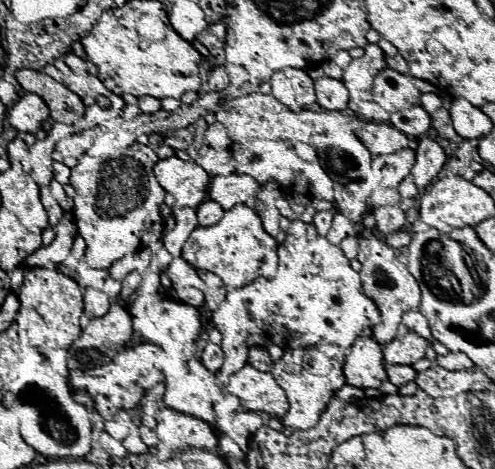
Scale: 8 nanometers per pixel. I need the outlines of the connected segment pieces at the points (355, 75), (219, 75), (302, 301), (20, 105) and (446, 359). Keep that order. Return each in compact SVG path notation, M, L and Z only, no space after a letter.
M367 44L365 46L365 56L353 58L345 68L343 68L343 82L349 88L357 90L371 90L375 72L383 68L383 56L381 48L377 44Z
M215 66L209 74L209 88L211 90L225 90L229 86L229 78L223 66Z
M293 220L285 232L285 240L277 244L279 254L279 276L277 280L257 276L241 288L233 288L225 294L219 308L213 312L213 324L221 332L221 350L225 352L225 374L233 374L247 362L247 350L251 344L271 346L303 346L315 342L331 342L341 348L349 348L359 336L367 336L369 328L375 326L381 316L377 304L367 298L361 290L359 274L353 270L349 258L339 246L331 244L325 236L317 234L313 224Z
M25 94L9 110L9 124L17 132L35 134L45 118L49 118L49 108L37 94Z
M449 352L445 356L437 356L435 364L445 370L467 370L473 366L473 362L463 352Z

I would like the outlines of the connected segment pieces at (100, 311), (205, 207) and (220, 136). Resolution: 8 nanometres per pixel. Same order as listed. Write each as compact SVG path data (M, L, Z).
M95 288L85 290L85 316L87 318L103 316L109 308L111 308L111 302L109 302L109 296L105 292L95 290Z
M205 198L201 204L195 206L195 214L199 218L199 226L211 226L211 224L217 224L221 220L223 210L219 204Z
M213 122L213 124L207 128L205 138L207 138L209 146L211 146L211 148L215 148L215 150L217 150L217 148L225 148L225 146L229 146L229 144L231 144L231 138L229 138L227 130L225 130L219 122Z

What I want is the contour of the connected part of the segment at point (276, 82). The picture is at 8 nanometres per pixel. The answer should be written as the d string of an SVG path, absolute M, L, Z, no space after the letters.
M283 68L275 72L269 80L271 94L281 96L283 104L291 110L305 110L317 102L313 80L305 70L299 68Z

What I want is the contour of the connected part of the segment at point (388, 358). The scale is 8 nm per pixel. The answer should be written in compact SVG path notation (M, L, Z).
M409 330L383 346L383 358L387 364L413 364L425 356L425 348L427 340Z

